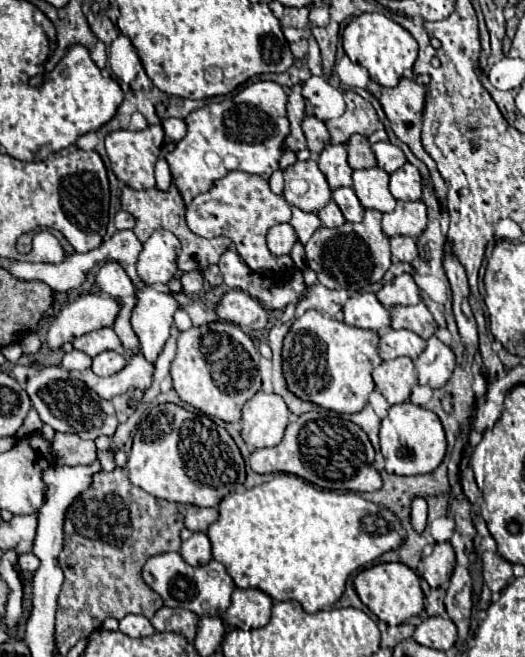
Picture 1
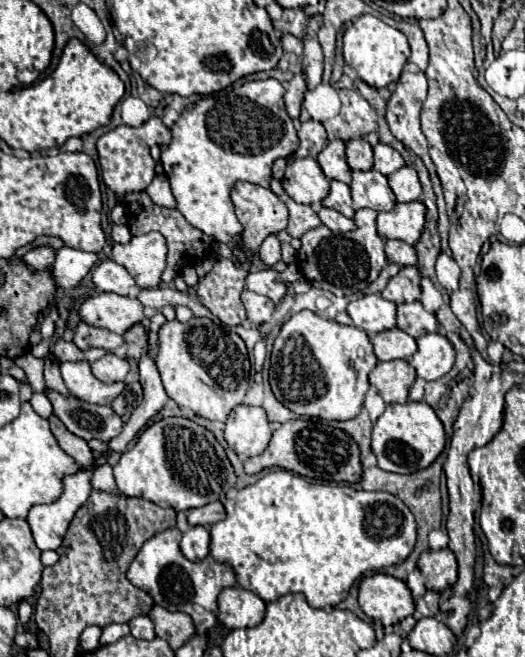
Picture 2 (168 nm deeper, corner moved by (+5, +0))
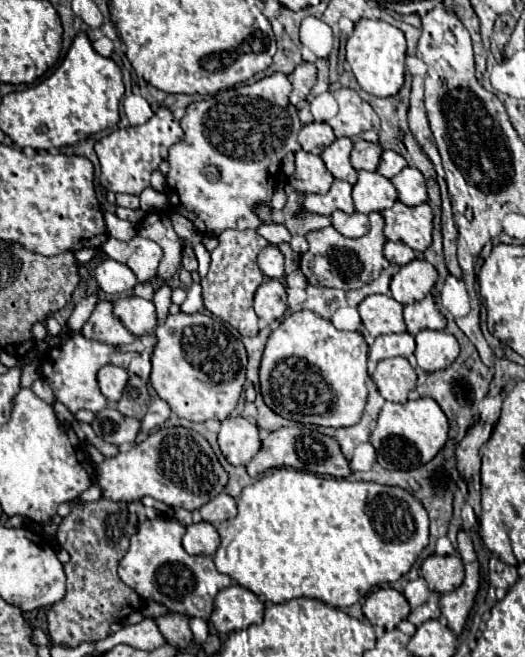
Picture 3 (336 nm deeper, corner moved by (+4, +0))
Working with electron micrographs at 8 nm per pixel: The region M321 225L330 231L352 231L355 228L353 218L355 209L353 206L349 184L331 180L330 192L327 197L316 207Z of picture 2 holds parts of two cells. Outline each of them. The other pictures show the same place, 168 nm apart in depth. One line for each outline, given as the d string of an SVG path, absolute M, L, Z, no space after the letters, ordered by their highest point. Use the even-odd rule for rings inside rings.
M331 180L330 192L320 205L335 209L338 213L342 213L344 217L348 217L348 219L353 219L355 217L351 190L347 183Z
M318 205L318 207L316 207L316 210L321 225L324 225L324 227L330 229L330 231L334 233L345 233L347 231L352 231L352 229L355 228L353 219L344 217L342 213L338 213L338 211L335 209L330 209L328 207Z

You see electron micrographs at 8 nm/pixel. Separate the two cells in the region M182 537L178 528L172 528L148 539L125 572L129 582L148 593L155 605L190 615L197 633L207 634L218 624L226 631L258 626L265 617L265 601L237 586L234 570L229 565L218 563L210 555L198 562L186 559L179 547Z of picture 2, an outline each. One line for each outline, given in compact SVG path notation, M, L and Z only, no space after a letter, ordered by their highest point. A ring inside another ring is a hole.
M178 528L152 536L152 539L142 545L125 574L132 585L152 597L155 605L190 615L197 633L207 634L219 624L218 595L224 588L237 586L236 576L232 567L218 563L210 555L198 562L186 559L179 547L182 537L183 533Z
M243 587L224 588L217 600L218 622L226 631L256 627L265 617L265 601Z

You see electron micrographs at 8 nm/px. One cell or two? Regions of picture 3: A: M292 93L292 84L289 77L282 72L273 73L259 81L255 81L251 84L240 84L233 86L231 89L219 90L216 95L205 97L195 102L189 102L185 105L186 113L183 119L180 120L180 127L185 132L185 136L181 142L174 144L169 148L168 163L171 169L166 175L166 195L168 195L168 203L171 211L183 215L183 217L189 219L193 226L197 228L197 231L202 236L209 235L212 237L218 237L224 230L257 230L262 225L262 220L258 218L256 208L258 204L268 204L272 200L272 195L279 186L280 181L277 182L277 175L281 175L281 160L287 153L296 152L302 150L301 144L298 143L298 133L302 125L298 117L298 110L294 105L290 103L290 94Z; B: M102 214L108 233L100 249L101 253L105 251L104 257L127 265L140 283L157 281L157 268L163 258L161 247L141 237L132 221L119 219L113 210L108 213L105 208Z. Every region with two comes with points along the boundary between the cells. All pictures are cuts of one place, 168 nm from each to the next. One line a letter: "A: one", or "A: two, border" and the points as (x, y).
A: one
B: two, border (137, 234), (125, 241), (108, 236)

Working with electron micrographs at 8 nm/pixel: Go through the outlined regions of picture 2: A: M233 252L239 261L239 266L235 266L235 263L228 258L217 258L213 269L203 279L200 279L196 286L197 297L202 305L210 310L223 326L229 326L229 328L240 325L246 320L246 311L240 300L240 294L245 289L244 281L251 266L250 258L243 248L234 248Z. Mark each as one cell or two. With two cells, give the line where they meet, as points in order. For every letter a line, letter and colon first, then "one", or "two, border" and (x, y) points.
A: one

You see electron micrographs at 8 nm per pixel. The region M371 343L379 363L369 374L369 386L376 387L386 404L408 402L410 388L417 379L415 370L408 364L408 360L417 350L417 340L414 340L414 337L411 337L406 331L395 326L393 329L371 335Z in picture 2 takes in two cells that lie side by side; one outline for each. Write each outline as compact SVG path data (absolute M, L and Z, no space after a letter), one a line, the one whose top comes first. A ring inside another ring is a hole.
M397 326L371 335L371 343L379 362L409 360L417 350L417 340Z
M408 360L379 362L369 374L369 386L376 387L386 404L404 404L409 400L409 391L417 379Z

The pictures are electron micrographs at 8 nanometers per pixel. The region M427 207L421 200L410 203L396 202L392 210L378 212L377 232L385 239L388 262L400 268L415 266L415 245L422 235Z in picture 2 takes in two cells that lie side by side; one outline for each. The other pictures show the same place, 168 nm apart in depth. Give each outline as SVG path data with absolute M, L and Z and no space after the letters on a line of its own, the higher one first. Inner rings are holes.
M421 200L396 202L392 210L378 212L377 232L380 237L397 239L415 245L422 235L427 207Z
M397 239L385 240L385 255L388 262L396 263L400 268L415 266L417 263L414 247Z

